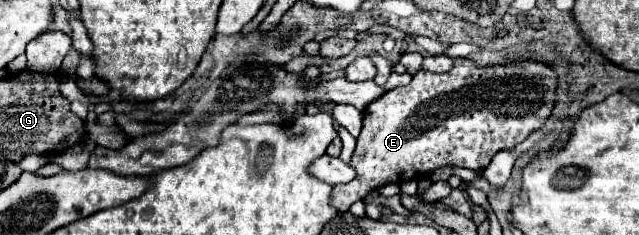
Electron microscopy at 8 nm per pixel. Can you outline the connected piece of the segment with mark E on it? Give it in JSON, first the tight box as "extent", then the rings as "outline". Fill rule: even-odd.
{"extent":[331,58,557,212],"outline":[[[457,58],[455,66],[445,74],[419,70],[411,84],[385,92],[365,108],[363,130],[349,166],[357,172],[349,184],[337,184],[331,192],[331,206],[345,212],[371,190],[385,184],[401,184],[419,174],[429,176],[441,166],[461,166],[469,170],[485,170],[499,150],[509,150],[523,142],[531,132],[543,126],[553,110],[557,88],[555,72],[541,62],[517,62],[507,66],[475,66],[473,60]]]}

